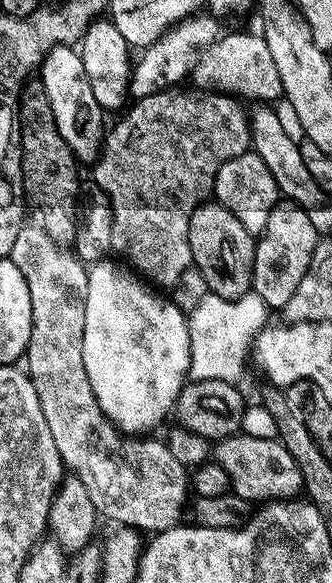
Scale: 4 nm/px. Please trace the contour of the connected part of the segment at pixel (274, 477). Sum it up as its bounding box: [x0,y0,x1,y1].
[213,432,303,503]

